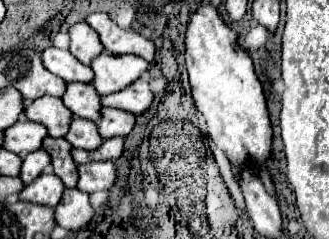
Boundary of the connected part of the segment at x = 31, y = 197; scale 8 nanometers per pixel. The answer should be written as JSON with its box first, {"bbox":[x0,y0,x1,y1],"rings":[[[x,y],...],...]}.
{"bbox":[19,174,65,208],"rings":[[[41,174],[35,182],[31,182],[29,186],[23,188],[23,192],[19,194],[19,200],[55,208],[61,200],[63,190],[65,190],[65,186],[63,186],[61,178],[57,178],[55,174]]]}

